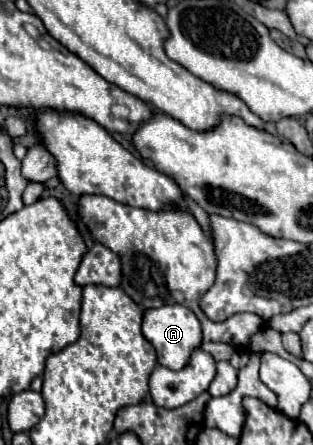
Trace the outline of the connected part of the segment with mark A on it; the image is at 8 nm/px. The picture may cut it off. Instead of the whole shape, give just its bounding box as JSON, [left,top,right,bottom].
[142,304,202,370]

